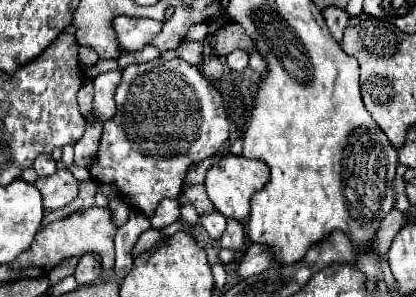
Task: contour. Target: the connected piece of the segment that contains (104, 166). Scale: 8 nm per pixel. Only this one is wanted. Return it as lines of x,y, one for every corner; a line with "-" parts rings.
156,58
150,62
126,66
122,70
122,82
116,90
116,108
116,116
104,124
96,166
90,168
90,174
96,182
114,182
124,202
142,210
146,216
154,214
160,200
178,198
188,168
216,154
230,134
220,92
200,74
194,64
188,64
182,58

